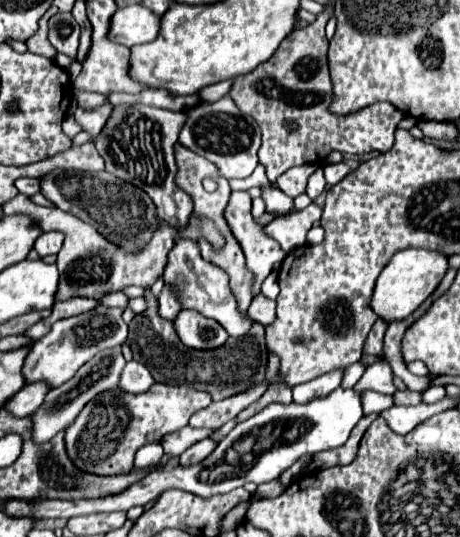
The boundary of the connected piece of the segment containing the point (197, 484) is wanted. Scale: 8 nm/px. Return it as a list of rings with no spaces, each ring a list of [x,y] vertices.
[[[338,387],[328,397],[314,399],[306,405],[290,403],[280,405],[272,403],[266,409],[262,409],[258,415],[250,417],[248,421],[238,423],[220,443],[218,447],[202,459],[202,463],[194,463],[190,467],[174,467],[172,471],[154,471],[152,475],[144,477],[142,481],[130,485],[126,491],[118,495],[110,495],[104,499],[94,501],[50,501],[44,499],[38,503],[38,515],[42,519],[50,517],[76,517],[76,515],[90,515],[90,513],[102,513],[102,511],[128,511],[136,505],[146,505],[150,501],[156,501],[164,491],[168,489],[182,489],[192,495],[198,495],[202,499],[210,499],[214,495],[230,493],[236,487],[242,487],[248,481],[254,483],[266,483],[272,479],[278,479],[282,471],[286,471],[292,463],[298,461],[298,457],[310,453],[316,455],[320,451],[328,451],[334,447],[340,447],[350,437],[350,431],[362,417],[362,393],[354,389],[342,389]]]

